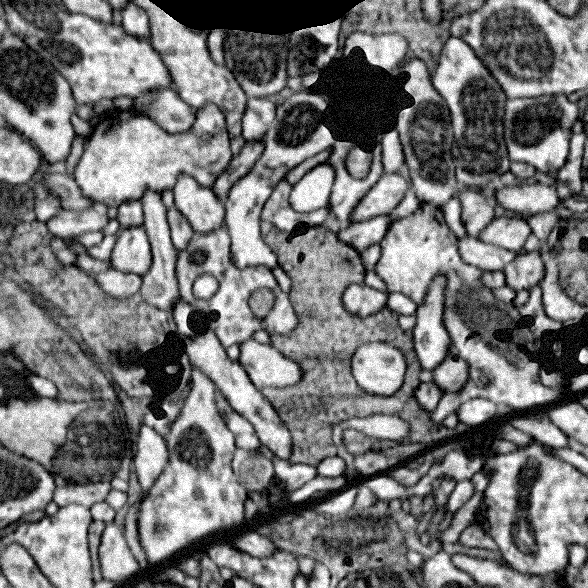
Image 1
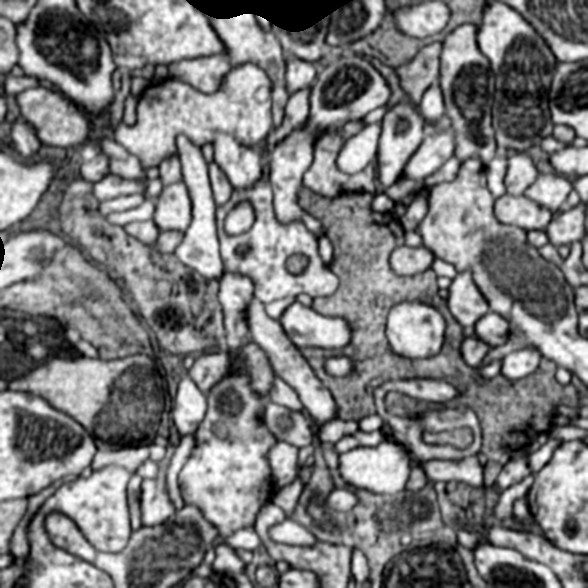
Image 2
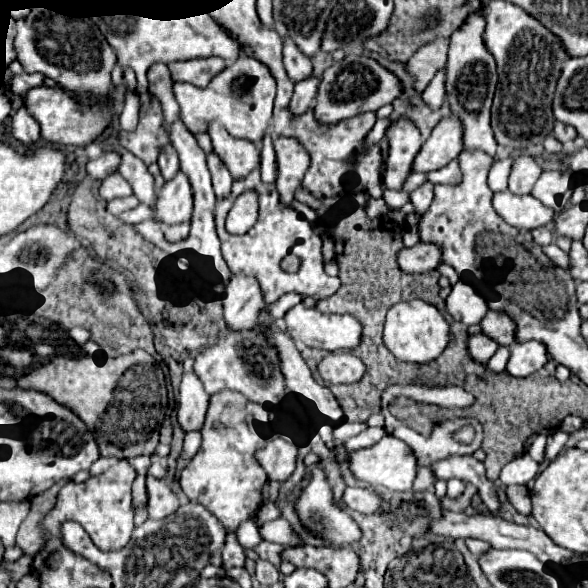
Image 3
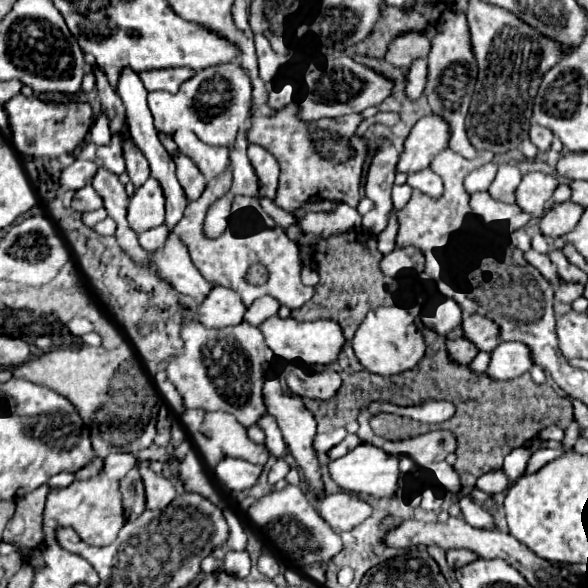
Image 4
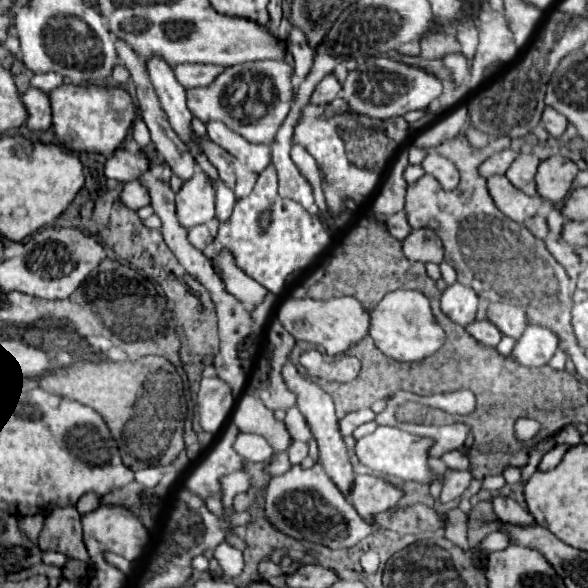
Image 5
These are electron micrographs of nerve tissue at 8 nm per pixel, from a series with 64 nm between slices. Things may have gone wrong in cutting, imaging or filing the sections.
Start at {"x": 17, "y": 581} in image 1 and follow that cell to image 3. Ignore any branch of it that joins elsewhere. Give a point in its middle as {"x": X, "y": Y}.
{"x": 165, "y": 554}

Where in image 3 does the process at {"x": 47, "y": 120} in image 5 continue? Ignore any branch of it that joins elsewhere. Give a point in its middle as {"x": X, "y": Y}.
{"x": 25, "y": 129}

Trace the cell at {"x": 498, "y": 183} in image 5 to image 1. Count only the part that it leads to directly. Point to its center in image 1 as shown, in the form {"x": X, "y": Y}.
{"x": 482, "y": 256}

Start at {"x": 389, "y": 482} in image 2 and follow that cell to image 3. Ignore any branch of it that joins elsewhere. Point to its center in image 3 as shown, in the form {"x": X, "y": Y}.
{"x": 391, "y": 464}

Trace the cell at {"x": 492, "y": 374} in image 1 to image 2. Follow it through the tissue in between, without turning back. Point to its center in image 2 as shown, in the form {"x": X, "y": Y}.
{"x": 461, "y": 228}

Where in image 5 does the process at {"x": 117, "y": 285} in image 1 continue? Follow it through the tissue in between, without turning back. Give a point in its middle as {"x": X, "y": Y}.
{"x": 199, "y": 237}

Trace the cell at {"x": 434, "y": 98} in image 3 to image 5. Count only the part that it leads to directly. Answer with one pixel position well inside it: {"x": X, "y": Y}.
{"x": 457, "y": 66}

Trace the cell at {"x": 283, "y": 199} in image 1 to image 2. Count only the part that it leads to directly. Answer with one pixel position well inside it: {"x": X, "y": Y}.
{"x": 323, "y": 178}

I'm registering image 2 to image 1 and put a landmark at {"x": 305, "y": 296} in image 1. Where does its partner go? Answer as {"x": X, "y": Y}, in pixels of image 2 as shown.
{"x": 344, "y": 259}

